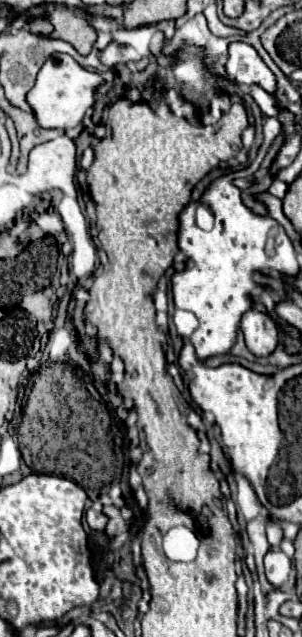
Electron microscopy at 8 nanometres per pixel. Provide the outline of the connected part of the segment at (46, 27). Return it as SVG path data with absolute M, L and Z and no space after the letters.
M34 19L28 25L30 33L38 33L38 35L50 35L52 33L52 23L48 19Z

